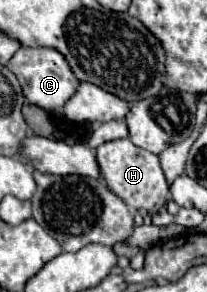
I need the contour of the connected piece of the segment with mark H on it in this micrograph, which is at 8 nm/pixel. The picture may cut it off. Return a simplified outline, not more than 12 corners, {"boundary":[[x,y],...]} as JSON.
{"boundary":[[130,138],[96,148],[104,180],[134,210],[168,198],[156,154]]}

